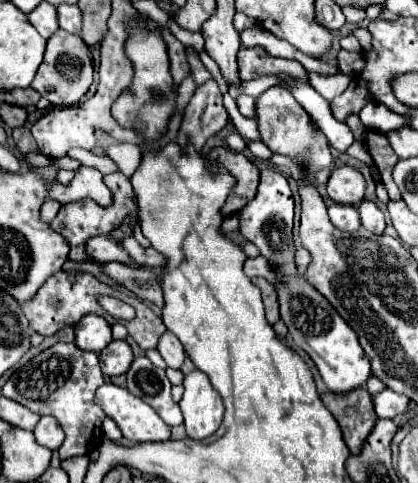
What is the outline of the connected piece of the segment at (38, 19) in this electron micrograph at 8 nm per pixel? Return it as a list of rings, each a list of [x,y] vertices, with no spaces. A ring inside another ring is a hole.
[[[43,1],[37,9],[33,9],[29,13],[29,21],[39,31],[39,35],[45,37],[45,39],[49,39],[59,29],[59,25],[57,25],[57,11],[47,1]]]

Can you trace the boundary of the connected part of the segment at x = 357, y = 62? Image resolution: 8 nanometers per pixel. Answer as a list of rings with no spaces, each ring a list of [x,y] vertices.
[[[341,49],[339,55],[337,55],[337,65],[341,73],[352,75],[362,71],[365,66],[365,57],[363,57],[361,51],[349,53],[349,51]]]

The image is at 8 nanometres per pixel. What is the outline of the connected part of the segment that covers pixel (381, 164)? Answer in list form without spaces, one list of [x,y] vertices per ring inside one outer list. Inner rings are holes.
[[[369,129],[367,135],[365,135],[365,147],[367,147],[367,151],[371,153],[371,157],[373,157],[377,169],[379,169],[379,173],[381,173],[381,181],[383,181],[383,185],[387,187],[389,197],[395,199],[395,201],[401,199],[399,189],[397,189],[397,185],[395,185],[395,181],[393,181],[393,177],[391,177],[391,171],[393,171],[395,163],[399,161],[399,157],[397,157],[395,151],[391,149],[387,135],[381,133],[381,131]]]

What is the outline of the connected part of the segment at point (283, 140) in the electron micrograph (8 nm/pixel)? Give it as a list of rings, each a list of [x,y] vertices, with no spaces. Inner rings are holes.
[[[283,85],[271,87],[257,97],[255,121],[257,121],[257,127],[259,127],[261,141],[271,151],[281,153],[281,155],[289,155],[289,157],[305,159],[311,173],[327,167],[333,161],[333,155],[329,151],[329,143],[327,143],[325,135],[321,131],[317,131],[315,127],[311,129],[309,115],[305,113],[305,109],[301,109],[301,105],[297,105],[297,101],[291,97],[289,89],[285,89]]]

